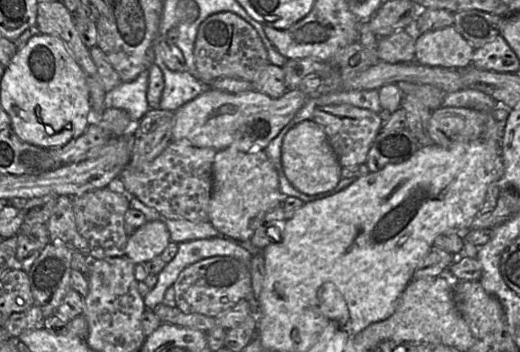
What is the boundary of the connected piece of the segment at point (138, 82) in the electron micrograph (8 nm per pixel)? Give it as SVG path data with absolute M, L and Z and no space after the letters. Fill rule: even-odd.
M143 70L131 82L121 82L105 94L105 106L126 111L131 122L138 122L150 109L147 102L149 70Z

